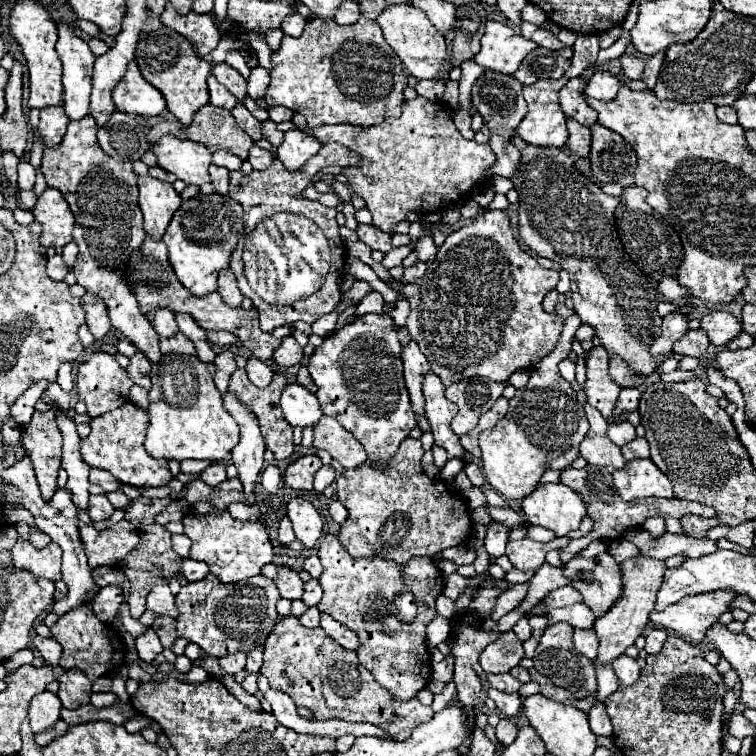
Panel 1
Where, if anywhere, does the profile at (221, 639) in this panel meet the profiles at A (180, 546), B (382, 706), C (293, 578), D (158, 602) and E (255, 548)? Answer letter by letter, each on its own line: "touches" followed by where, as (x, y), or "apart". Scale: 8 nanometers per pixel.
A: apart
B: touches (272, 628)
C: touches (277, 588)
D: touches (175, 607)
E: touches (232, 582)

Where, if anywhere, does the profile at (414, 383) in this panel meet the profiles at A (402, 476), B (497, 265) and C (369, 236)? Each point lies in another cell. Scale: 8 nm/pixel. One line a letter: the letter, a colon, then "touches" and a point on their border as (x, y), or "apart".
A: apart
B: touches (422, 352)
C: apart

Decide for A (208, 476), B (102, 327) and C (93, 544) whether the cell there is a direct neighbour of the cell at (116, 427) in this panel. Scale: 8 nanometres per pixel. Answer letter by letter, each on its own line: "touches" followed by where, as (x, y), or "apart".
A: apart
B: apart
C: apart

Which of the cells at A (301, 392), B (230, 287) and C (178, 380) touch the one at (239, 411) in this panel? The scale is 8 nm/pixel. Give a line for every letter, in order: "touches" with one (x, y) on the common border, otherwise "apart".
A: apart
B: apart
C: touches (234, 419)

